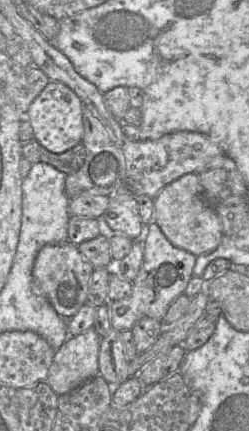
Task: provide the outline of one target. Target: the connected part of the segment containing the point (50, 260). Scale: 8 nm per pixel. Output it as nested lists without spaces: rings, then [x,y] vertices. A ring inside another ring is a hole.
[[[70,241],[44,245],[38,252],[32,271],[33,281],[58,315],[70,319],[86,303],[92,265],[83,257],[78,245]]]

